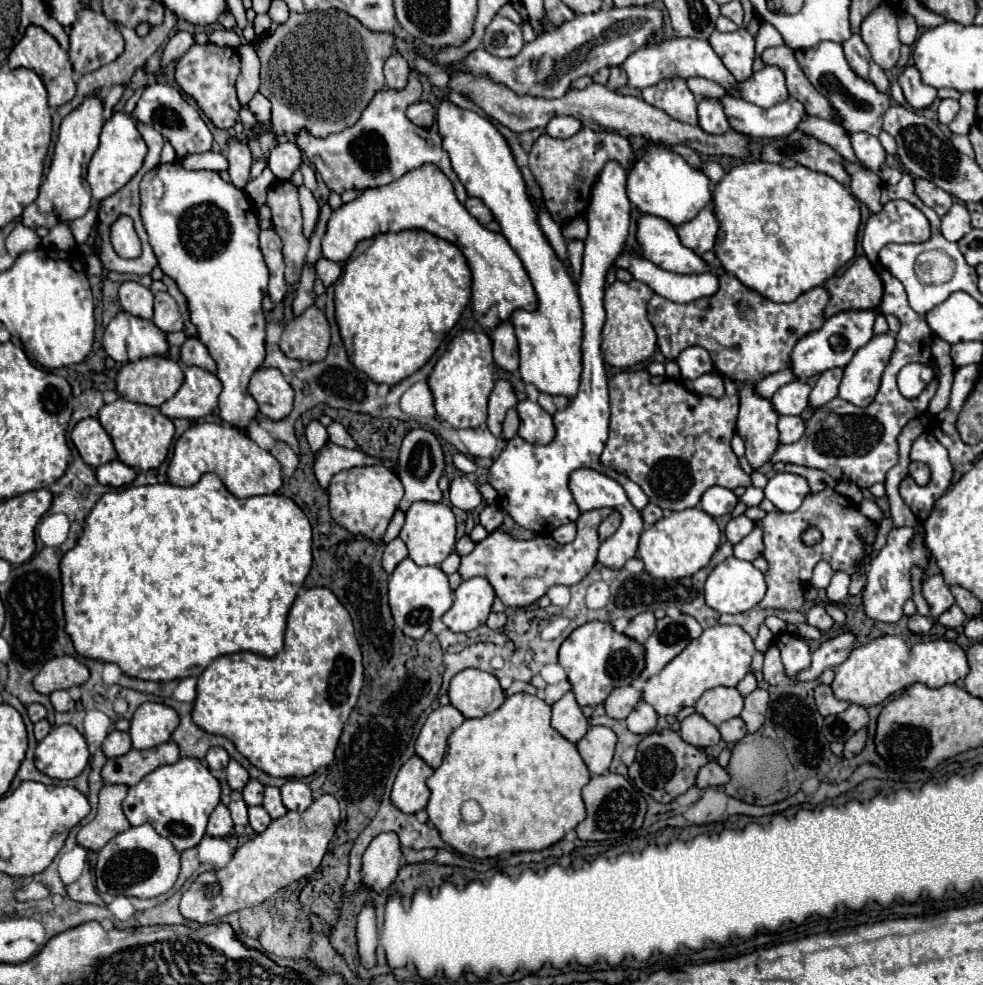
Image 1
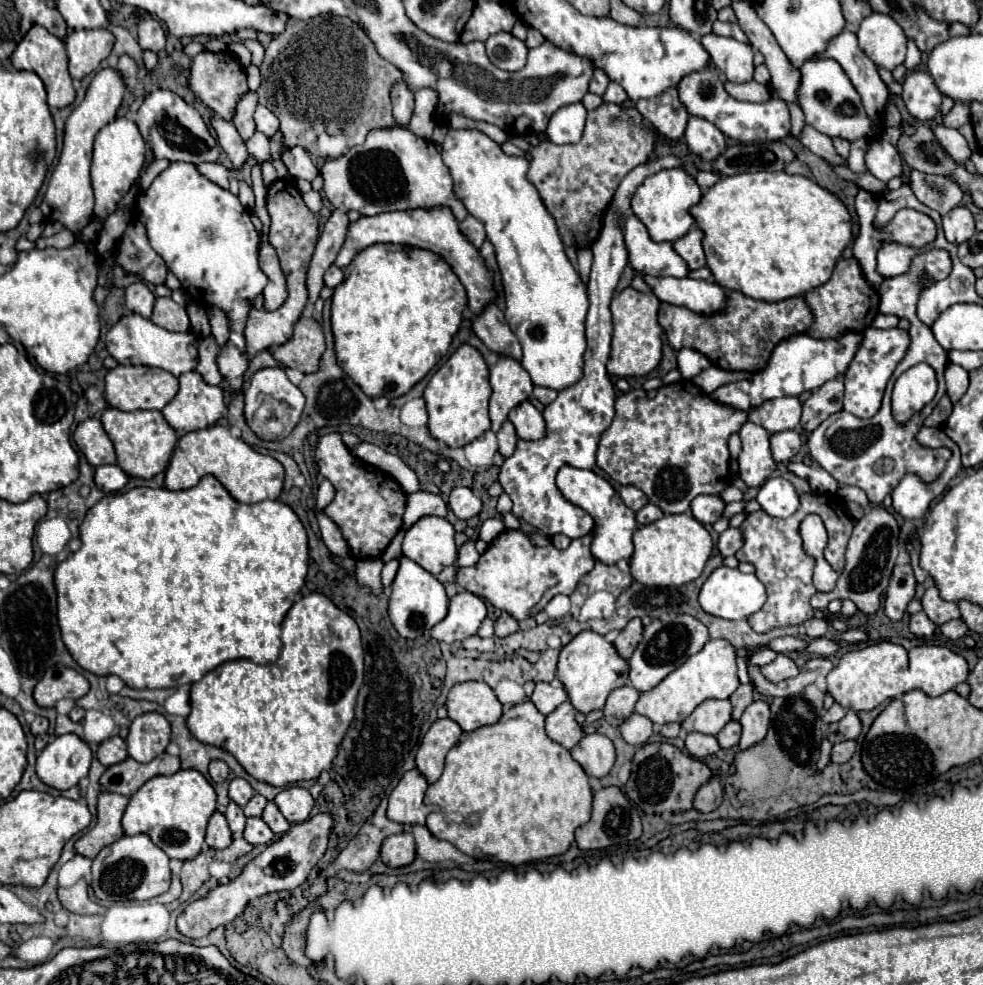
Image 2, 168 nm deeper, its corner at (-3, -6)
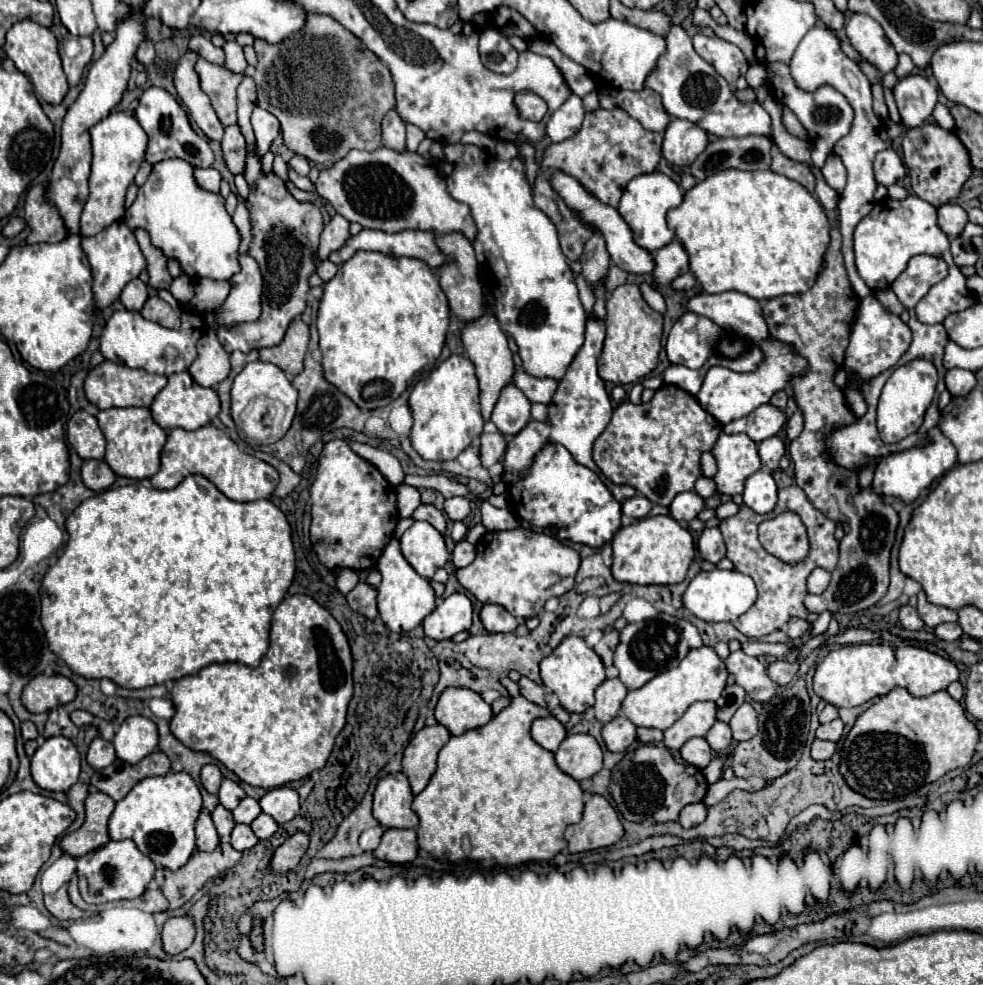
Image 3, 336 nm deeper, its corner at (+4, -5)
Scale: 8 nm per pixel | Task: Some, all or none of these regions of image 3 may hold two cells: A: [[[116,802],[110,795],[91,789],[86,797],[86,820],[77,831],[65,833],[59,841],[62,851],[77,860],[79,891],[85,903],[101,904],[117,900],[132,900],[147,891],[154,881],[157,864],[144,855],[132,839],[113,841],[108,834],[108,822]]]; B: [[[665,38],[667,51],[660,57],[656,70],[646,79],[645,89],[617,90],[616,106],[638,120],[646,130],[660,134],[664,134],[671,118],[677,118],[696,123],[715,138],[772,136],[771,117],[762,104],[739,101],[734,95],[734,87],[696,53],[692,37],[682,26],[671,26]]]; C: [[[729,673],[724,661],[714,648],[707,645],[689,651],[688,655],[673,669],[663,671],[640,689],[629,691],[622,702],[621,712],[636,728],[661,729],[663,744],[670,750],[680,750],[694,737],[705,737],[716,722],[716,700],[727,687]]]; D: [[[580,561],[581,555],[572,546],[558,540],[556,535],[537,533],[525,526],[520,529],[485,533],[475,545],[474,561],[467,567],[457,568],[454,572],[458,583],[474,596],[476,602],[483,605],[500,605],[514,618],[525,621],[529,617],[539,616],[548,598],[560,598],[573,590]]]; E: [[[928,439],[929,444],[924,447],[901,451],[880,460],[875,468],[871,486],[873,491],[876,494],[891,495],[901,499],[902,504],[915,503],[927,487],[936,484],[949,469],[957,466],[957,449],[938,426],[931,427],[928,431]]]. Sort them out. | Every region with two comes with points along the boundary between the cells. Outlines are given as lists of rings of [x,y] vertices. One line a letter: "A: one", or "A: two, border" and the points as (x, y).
A: two, border (110, 840), (93, 850), (76, 859)
B: two, border (645, 88), (652, 88), (660, 95), (663, 108), (671, 117)
C: two, border (714, 702), (711, 700), (698, 700), (694, 702), (671, 725), (662, 731)
D: one
E: one

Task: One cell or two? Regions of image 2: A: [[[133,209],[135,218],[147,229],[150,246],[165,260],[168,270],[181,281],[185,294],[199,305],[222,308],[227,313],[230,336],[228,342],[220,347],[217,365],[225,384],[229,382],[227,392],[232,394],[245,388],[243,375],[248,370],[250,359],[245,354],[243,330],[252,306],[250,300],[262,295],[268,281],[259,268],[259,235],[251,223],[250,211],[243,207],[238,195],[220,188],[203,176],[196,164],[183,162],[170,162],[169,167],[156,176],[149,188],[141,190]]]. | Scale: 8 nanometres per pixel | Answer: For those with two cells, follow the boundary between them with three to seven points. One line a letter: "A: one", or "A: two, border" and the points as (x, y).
A: one

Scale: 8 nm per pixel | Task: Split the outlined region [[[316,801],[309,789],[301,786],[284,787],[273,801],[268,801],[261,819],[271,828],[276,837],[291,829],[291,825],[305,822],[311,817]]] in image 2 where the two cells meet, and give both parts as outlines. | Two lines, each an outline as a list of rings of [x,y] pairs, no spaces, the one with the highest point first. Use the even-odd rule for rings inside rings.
[[[290,785],[290,787],[284,787],[275,796],[273,803],[279,808],[287,822],[295,825],[298,822],[305,822],[311,817],[316,801],[311,796],[309,789]]]
[[[268,801],[263,815],[260,818],[271,828],[277,838],[283,836],[283,834],[291,829],[292,824],[287,822],[287,819],[283,817],[283,814],[281,814],[279,808],[277,808],[273,801]]]

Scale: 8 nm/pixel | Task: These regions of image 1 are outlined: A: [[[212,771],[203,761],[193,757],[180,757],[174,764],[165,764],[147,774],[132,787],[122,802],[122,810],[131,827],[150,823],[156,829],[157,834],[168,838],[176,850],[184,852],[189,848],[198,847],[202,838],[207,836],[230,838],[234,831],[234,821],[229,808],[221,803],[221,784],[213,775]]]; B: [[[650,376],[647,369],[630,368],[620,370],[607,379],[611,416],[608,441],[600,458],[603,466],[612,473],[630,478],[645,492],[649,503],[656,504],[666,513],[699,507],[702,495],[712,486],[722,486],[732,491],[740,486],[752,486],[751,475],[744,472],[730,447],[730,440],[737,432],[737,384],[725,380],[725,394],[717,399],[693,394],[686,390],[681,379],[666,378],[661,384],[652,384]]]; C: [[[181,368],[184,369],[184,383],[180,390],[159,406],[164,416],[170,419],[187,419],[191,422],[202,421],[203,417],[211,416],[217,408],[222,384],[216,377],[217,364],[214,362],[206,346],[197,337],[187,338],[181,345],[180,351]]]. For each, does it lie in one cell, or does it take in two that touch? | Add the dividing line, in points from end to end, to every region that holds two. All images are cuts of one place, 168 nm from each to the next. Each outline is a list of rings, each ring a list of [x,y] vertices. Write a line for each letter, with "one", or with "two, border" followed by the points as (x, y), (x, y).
A: two, border (220, 802), (209, 814), (205, 830), (206, 834)
B: one
C: two, border (181, 365), (195, 365), (214, 373)

